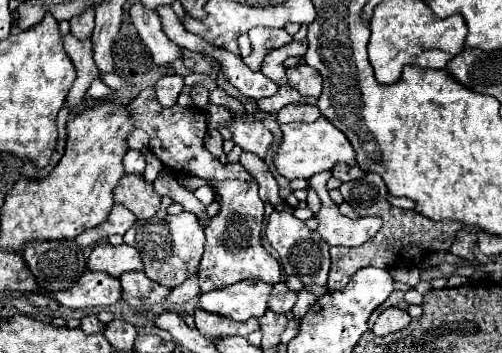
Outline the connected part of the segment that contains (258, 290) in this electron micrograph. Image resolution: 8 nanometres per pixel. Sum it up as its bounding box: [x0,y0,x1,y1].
[196,281,270,321]

